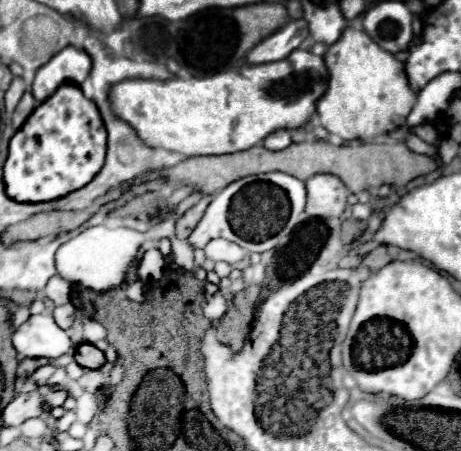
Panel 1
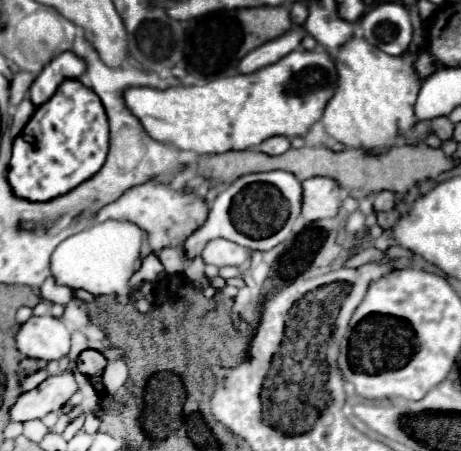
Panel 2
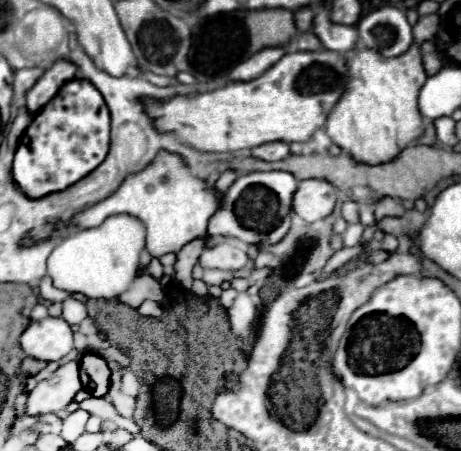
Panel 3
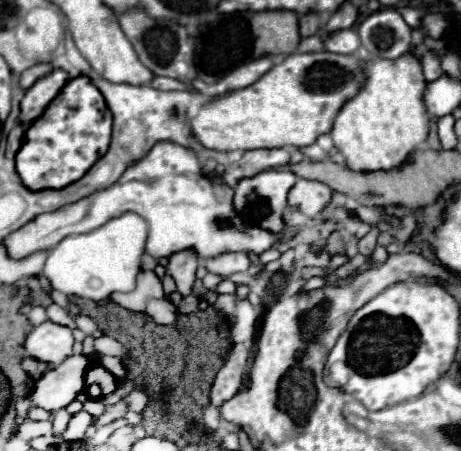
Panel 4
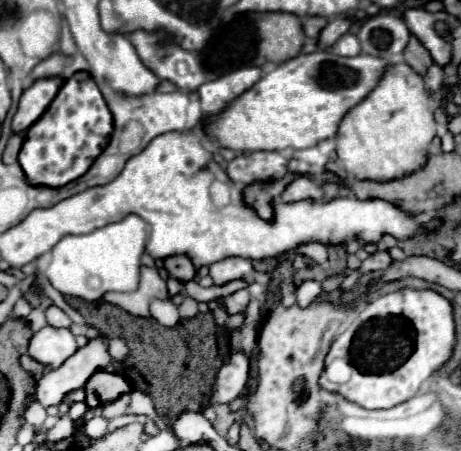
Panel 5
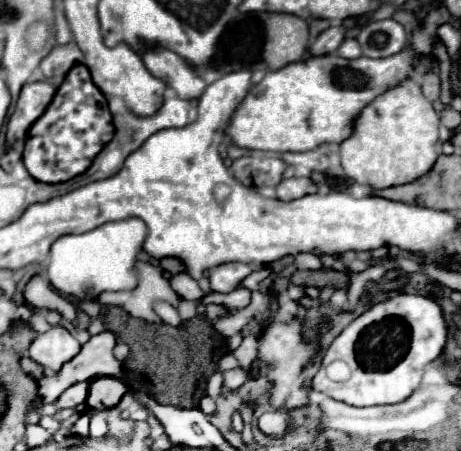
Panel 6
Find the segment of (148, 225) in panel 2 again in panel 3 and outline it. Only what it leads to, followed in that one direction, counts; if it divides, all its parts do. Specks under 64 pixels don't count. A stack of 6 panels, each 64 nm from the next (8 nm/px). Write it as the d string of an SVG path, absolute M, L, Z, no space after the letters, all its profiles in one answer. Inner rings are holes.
M160 150L156 158L140 172L130 174L116 192L106 196L104 200L80 210L74 214L68 224L56 222L52 230L52 238L66 238L74 228L76 230L86 230L100 226L108 216L114 214L132 214L140 218L148 230L146 234L146 250L154 256L160 258L168 252L178 252L184 244L196 240L196 238L206 238L206 226L210 216L220 208L222 204L222 194L216 188L208 188L208 184L200 178L196 178L190 170L190 166L184 162L180 154Z

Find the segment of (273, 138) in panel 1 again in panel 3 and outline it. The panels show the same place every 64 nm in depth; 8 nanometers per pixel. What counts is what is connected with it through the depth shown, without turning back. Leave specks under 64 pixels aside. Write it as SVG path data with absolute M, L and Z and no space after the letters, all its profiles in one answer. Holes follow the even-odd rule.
M272 142L272 144L262 144L258 148L252 148L252 156L256 160L276 162L276 160L284 160L286 156L290 156L290 150L288 150L288 144L284 142Z

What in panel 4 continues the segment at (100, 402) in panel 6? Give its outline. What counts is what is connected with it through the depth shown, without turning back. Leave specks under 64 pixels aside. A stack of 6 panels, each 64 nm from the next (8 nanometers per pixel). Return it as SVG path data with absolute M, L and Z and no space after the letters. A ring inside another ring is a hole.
M96 366L96 368L90 368L88 376L86 376L86 388L92 386L92 384L98 384L100 390L102 390L102 396L108 396L116 390L118 378L114 378L114 374L104 370L102 366Z

